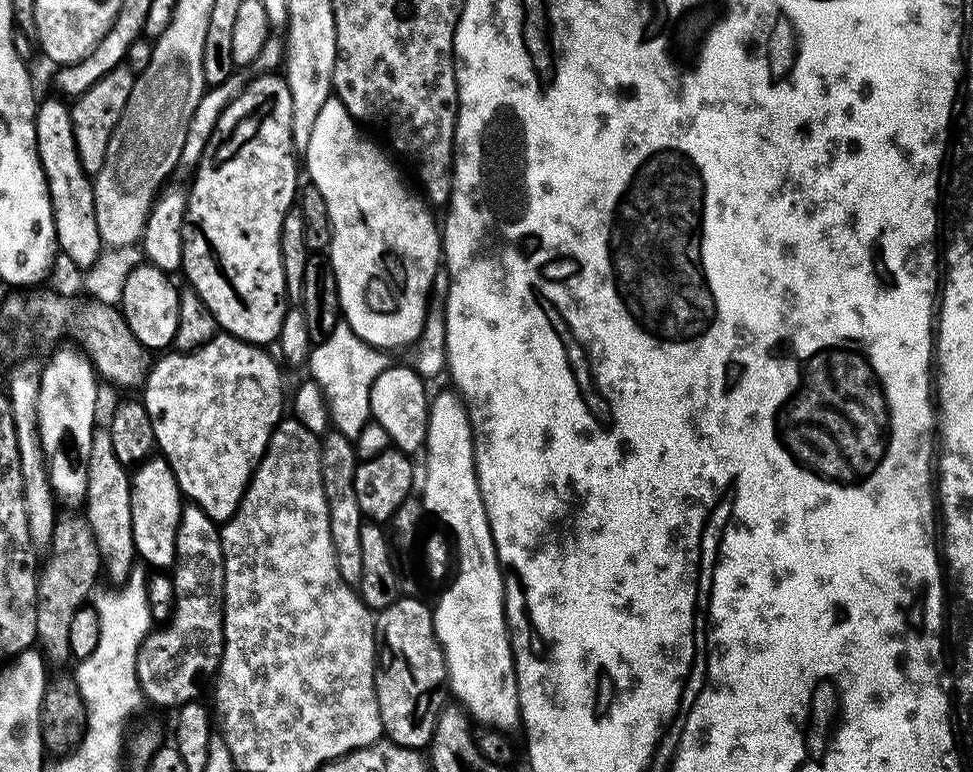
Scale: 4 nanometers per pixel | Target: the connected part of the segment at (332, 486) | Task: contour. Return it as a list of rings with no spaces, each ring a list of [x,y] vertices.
[[[338,431],[329,433],[328,437],[323,437],[320,446],[320,469],[330,514],[330,538],[334,542],[334,558],[338,558],[338,574],[342,574],[347,584],[356,586],[362,578],[362,526],[366,522],[360,513],[358,494],[354,494],[354,474],[358,463],[356,445]]]

